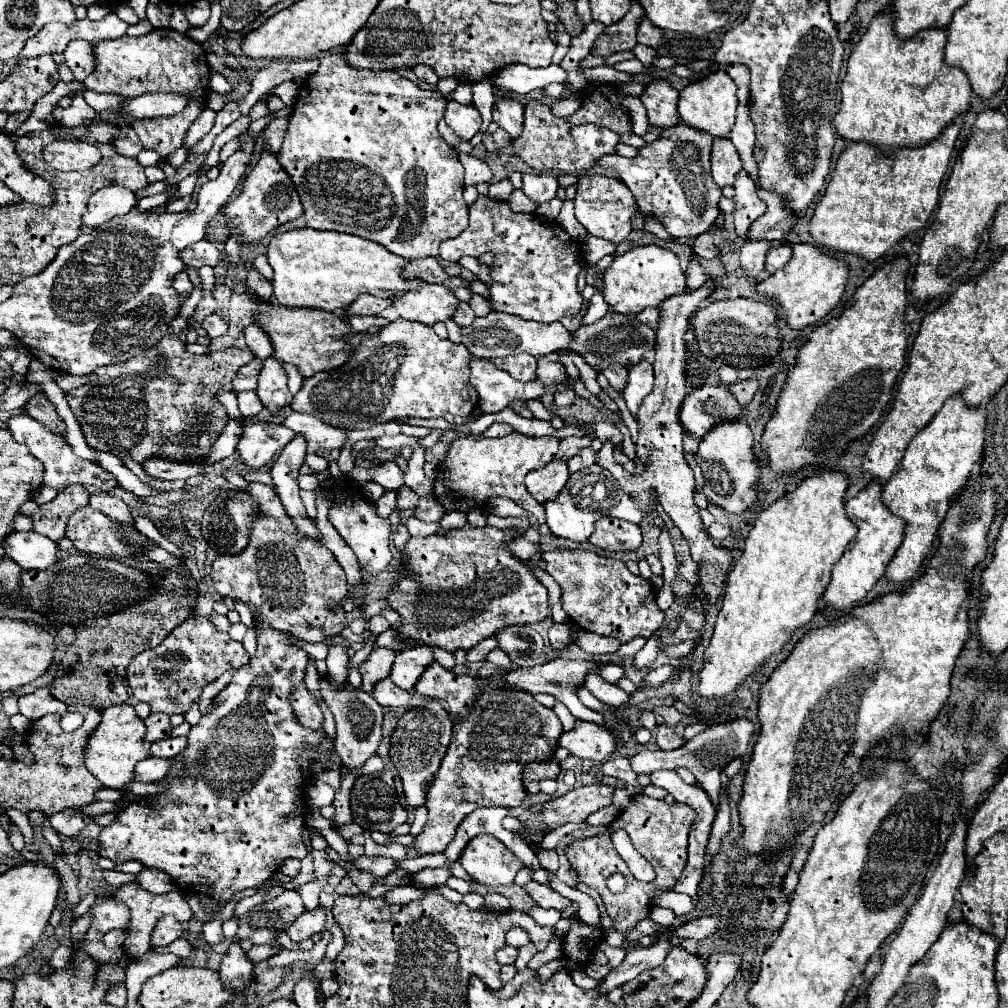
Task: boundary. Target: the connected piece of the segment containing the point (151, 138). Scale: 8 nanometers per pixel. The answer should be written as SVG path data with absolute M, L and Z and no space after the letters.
M188 103L180 115L134 121L131 127L138 133L144 149L152 149L166 159L184 145L186 133L202 109L206 109L206 103Z

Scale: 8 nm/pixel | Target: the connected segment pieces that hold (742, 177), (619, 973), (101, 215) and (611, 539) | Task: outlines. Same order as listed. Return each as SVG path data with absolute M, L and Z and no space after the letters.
M744 169L738 173L734 189L736 189L736 195L734 195L736 211L732 217L734 217L734 225L736 225L736 235L738 235L738 239L748 239L750 225L760 215L764 215L766 203L758 197L756 185Z
M656 939L650 947L634 947L626 951L626 959L610 971L610 975L604 979L604 985L600 985L602 993L612 991L614 987L620 987L628 981L632 981L636 975L640 975L646 969L662 965L668 951L672 949L672 943L668 939Z
M118 185L104 187L90 197L88 211L82 217L82 223L88 227L98 227L100 223L106 223L116 215L126 215L134 207L136 207L136 195L132 191L122 189Z
M604 517L596 523L596 531L588 541L604 551L636 551L642 545L642 533L636 523Z

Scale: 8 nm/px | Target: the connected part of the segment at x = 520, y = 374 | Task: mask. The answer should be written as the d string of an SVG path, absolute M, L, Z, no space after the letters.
M508 355L508 357L492 359L492 361L496 367L500 367L502 371L508 371L520 383L528 383L536 379L538 359L532 355Z

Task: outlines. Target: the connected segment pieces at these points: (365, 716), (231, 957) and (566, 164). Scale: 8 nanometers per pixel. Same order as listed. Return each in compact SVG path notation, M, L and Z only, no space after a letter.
M320 681L320 693L322 693L326 705L330 707L330 711L334 713L334 719L336 719L334 749L336 749L336 755L342 759L342 767L346 769L344 777L340 781L340 789L336 791L334 803L332 803L334 809L336 809L336 815L334 815L332 823L334 823L334 827L342 827L342 825L352 823L350 793L352 793L352 787L354 787L356 779L362 775L362 765L376 753L376 749L378 749L378 745L382 741L384 711L370 693L364 693L360 689L354 691L350 685L346 685L340 691L334 691L328 681Z
M234 941L220 963L220 979L224 987L230 989L234 995L244 995L250 977L252 977L252 961L248 959L240 941Z
M530 101L524 109L524 133L512 141L514 153L538 171L562 171L576 173L598 165L604 153L616 153L620 137L610 129L600 129L596 125L570 125L566 119L554 117L550 107L540 101Z

